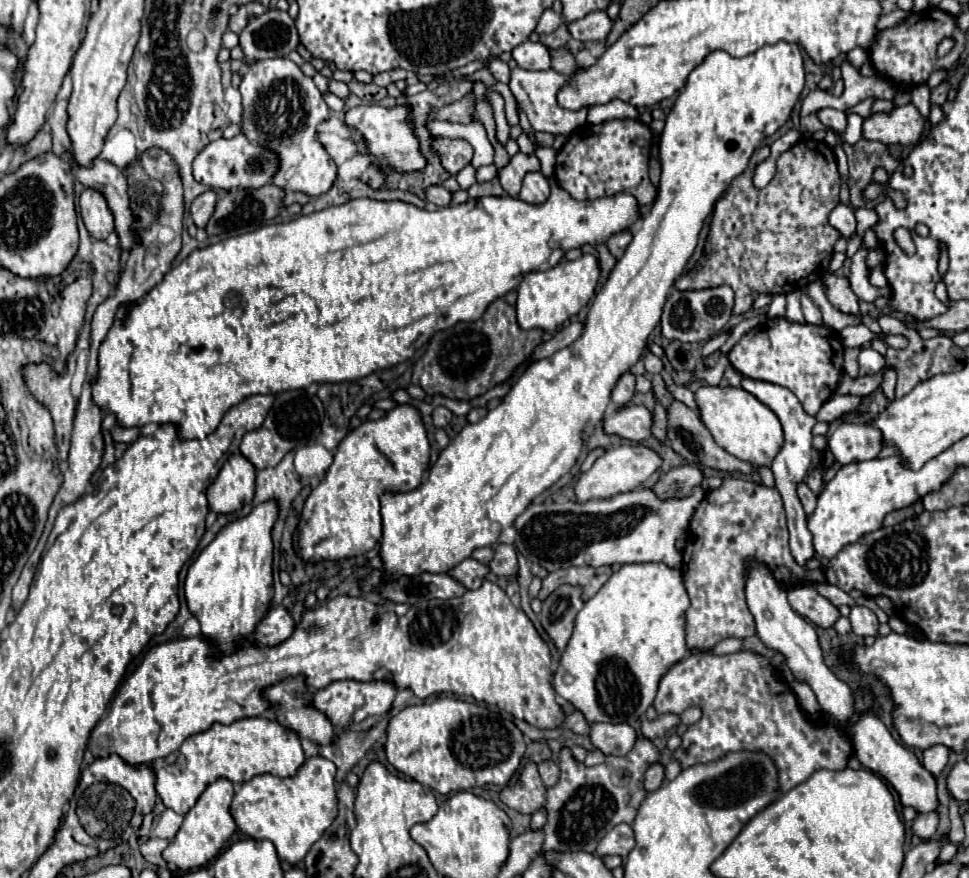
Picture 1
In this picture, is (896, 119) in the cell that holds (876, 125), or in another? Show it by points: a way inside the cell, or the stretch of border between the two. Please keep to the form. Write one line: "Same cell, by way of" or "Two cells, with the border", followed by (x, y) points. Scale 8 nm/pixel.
Same cell, by way of (887, 126)

